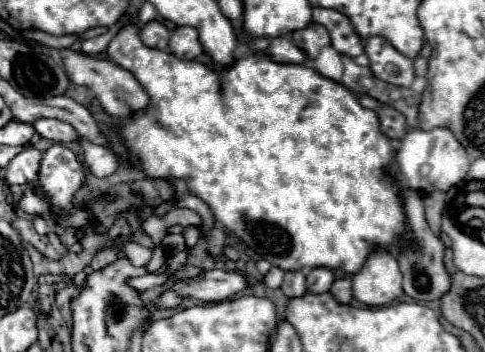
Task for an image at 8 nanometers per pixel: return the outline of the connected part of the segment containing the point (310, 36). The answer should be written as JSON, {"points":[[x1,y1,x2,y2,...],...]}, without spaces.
{"points":[[311,23,309,27,305,29,299,29,299,31,293,31,291,33,291,41,301,47,309,59,315,59,319,55,319,51,331,43,329,35,327,35,327,29,319,23]]}

